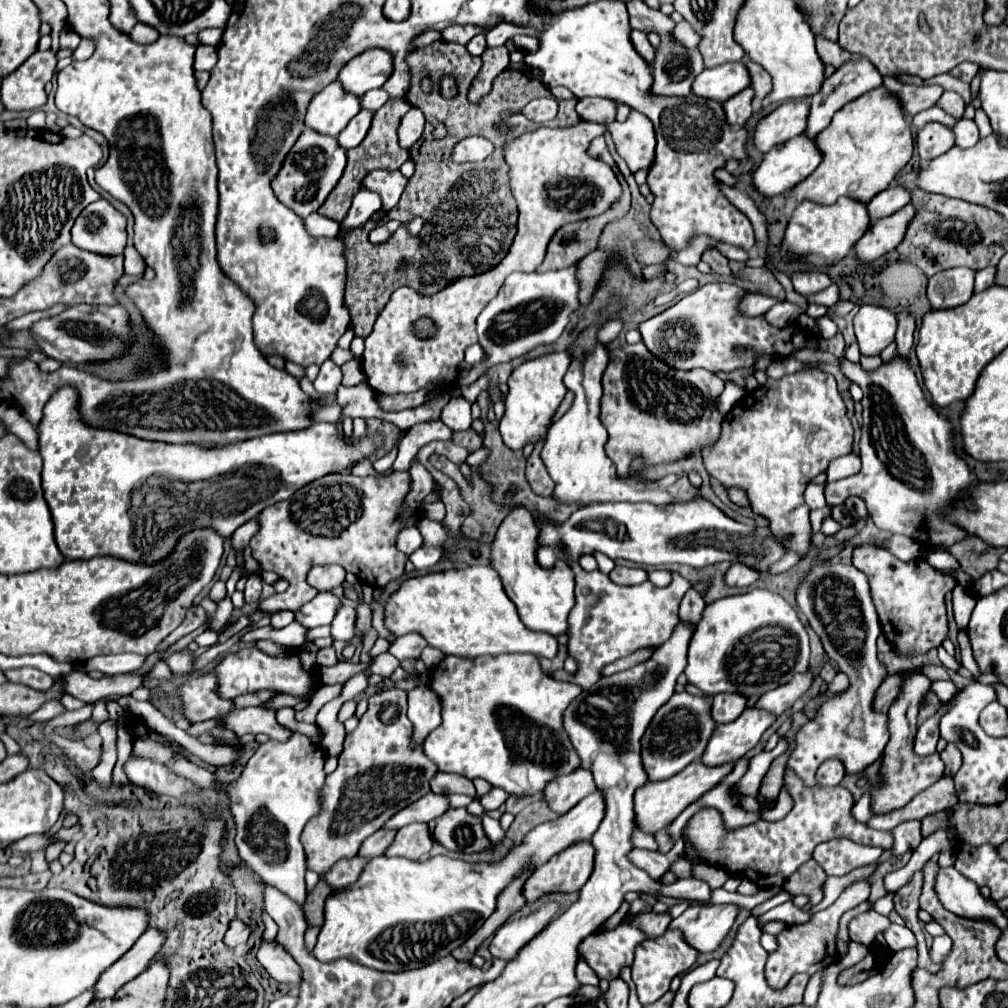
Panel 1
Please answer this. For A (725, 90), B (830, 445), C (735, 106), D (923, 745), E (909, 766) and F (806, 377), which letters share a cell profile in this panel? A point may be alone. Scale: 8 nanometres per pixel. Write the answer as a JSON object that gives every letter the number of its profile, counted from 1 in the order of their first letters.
{"A":1,"B":2,"C":3,"D":4,"E":5,"F":2}

